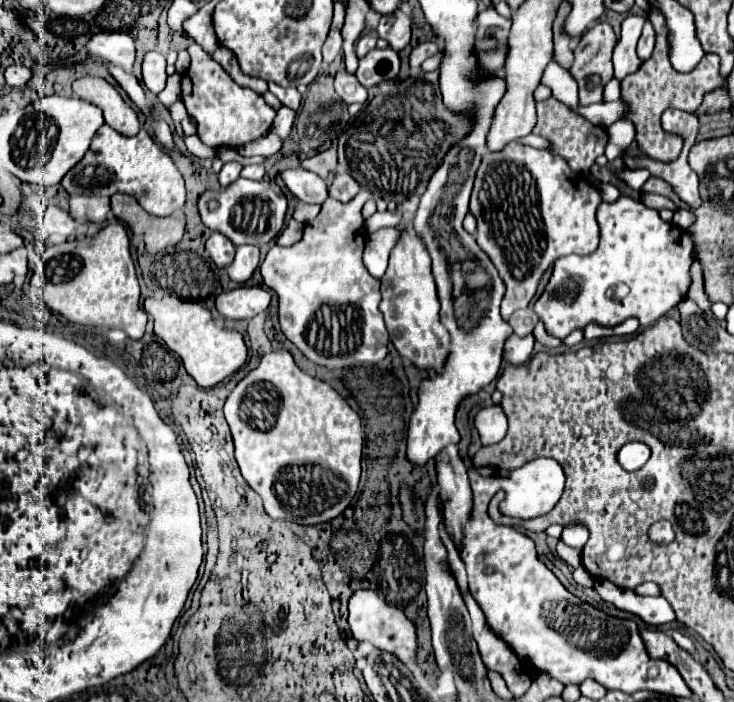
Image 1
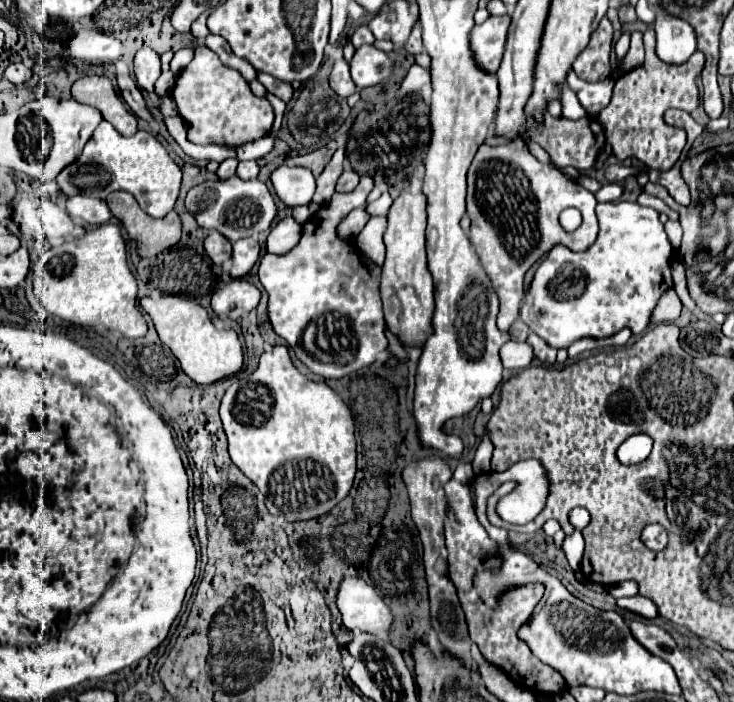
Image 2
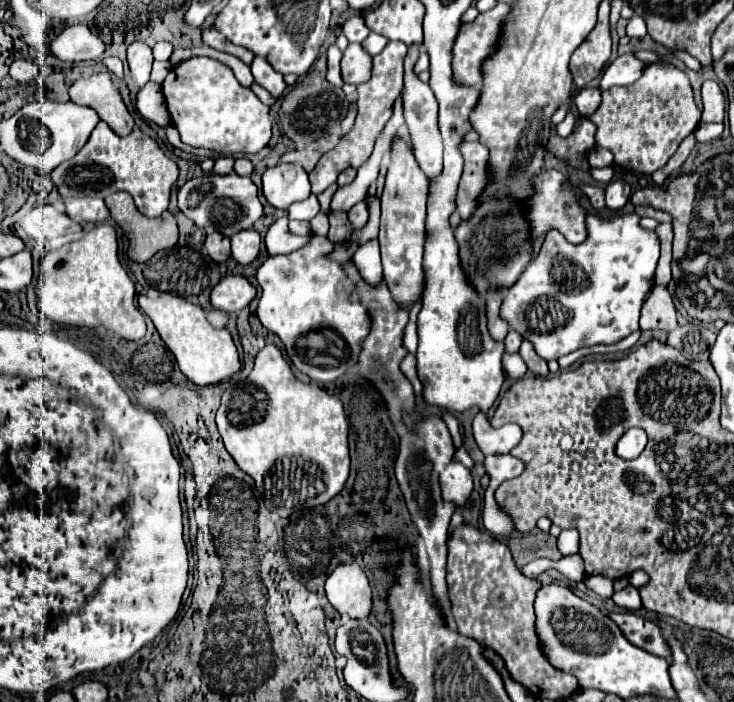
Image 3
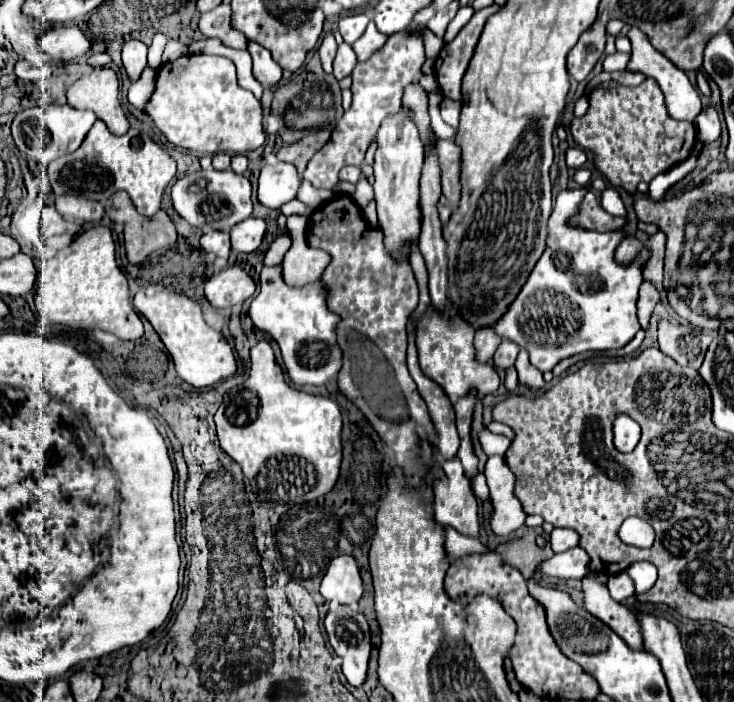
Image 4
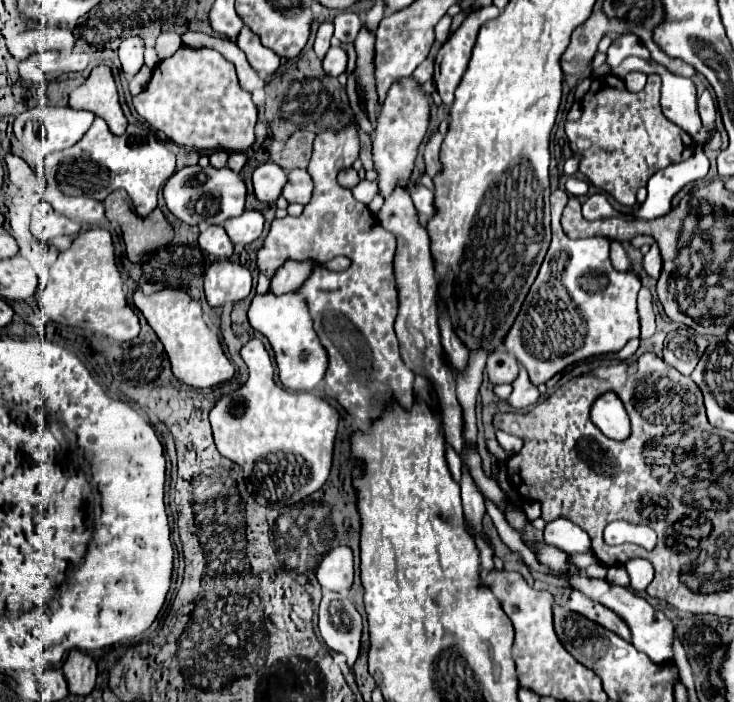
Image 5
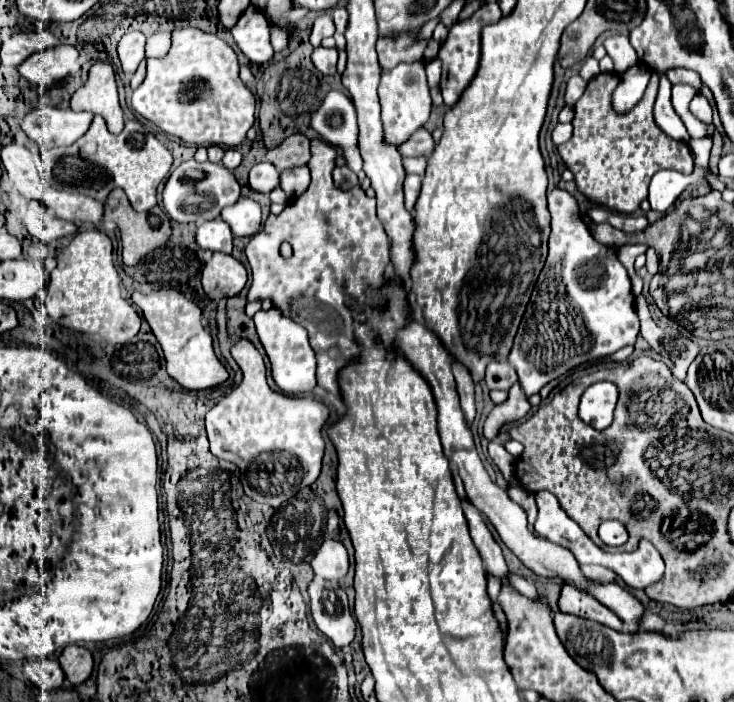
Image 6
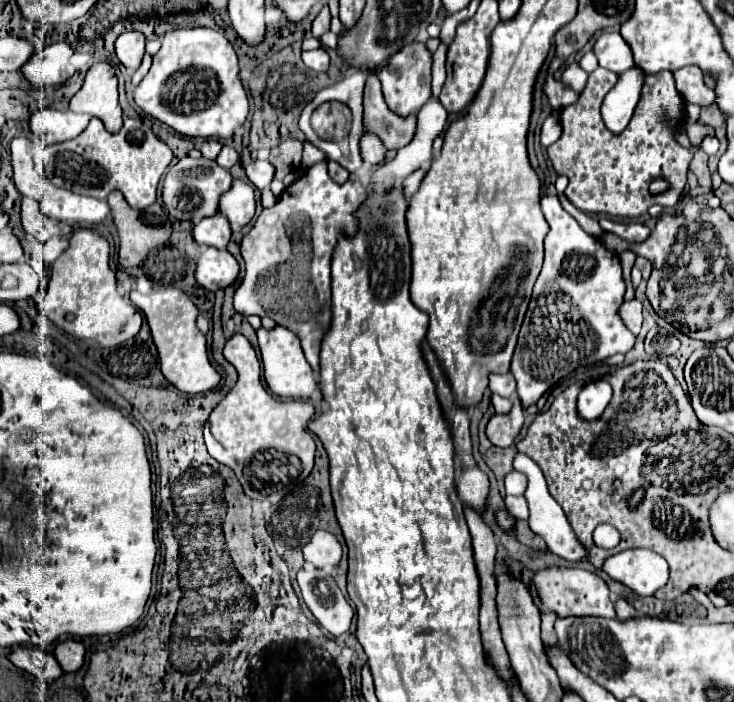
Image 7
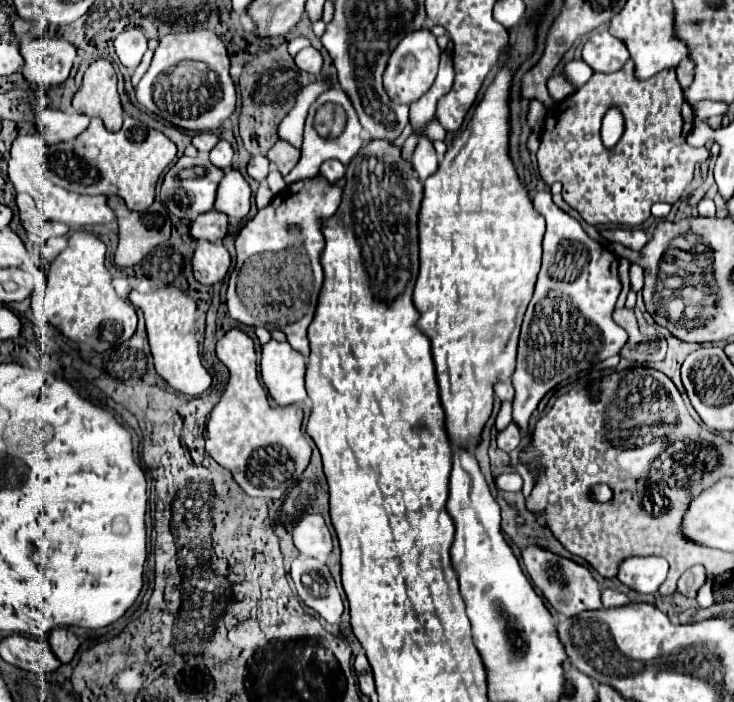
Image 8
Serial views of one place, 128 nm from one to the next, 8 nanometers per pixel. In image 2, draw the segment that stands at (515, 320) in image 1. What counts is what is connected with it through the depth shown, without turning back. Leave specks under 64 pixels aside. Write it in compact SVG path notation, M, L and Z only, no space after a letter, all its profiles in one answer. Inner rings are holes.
M520 318L510 326L510 336L512 336L512 340L516 340L516 342L526 340L528 334L530 334L530 328L528 328Z

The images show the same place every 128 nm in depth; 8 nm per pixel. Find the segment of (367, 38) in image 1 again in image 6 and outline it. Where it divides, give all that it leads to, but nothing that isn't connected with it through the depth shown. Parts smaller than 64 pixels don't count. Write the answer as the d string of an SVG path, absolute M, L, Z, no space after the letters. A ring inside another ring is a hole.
M336 6L334 12L332 12L332 18L334 18L334 24L336 24L336 32L344 34L344 30L348 26L348 10L344 6Z

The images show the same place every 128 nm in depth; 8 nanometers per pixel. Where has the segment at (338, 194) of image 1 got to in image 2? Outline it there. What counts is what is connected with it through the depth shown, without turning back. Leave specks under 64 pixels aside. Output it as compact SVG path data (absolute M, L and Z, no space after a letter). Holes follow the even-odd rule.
M346 168L346 170L342 172L342 176L338 178L336 192L352 192L352 190L358 186L358 182L360 182L360 176L358 176L354 170Z

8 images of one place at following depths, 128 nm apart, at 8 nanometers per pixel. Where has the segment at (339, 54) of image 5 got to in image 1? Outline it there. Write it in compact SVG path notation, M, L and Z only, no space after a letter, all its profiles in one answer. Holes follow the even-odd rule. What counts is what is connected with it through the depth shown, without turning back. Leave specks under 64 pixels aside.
M390 46L384 50L374 48L370 50L370 54L366 54L366 58L360 60L356 78L364 88L372 88L382 80L396 78L398 70L400 70L400 56L396 50L392 50Z

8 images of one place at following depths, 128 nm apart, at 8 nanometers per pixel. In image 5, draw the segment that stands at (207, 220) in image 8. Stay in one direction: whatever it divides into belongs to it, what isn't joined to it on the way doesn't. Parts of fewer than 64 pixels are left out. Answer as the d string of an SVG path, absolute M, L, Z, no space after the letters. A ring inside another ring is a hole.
M206 226L200 232L200 248L208 254L214 254L218 258L230 258L232 256L232 242L222 226Z

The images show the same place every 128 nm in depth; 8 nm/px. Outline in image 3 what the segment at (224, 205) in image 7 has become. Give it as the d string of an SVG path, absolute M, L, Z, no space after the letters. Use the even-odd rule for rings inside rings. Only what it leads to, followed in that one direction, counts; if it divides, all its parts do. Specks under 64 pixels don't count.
M242 230L238 234L234 234L232 238L232 258L246 266L252 264L258 258L258 250L260 250L260 236L256 230Z

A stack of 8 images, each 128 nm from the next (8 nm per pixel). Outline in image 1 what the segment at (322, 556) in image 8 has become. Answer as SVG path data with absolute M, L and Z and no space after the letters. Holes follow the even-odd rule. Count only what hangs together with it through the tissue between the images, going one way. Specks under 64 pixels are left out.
M360 590L360 592L356 592L350 598L350 602L348 602L348 610L350 610L348 624L350 624L350 630L352 630L352 634L354 634L356 640L370 642L378 650L394 654L408 668L416 666L416 650L418 650L416 626L414 626L414 622L410 622L410 618L406 618L406 614L402 610L398 610L392 604L388 604L384 598L380 598L372 590Z

